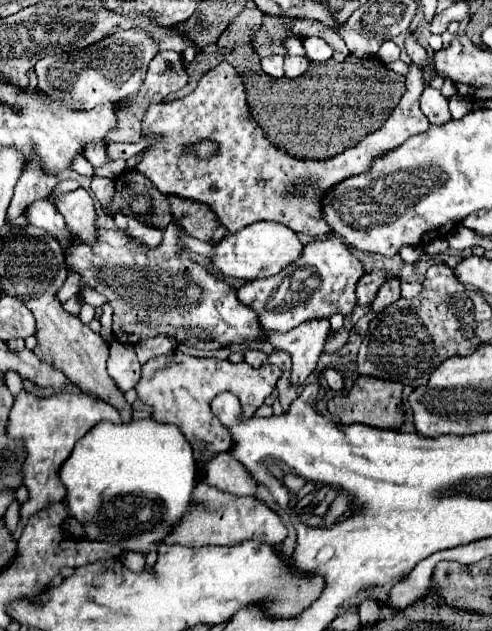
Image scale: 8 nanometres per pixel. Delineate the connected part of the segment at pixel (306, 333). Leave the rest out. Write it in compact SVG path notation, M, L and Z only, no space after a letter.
M310 320L288 334L274 334L264 330L264 340L276 348L288 350L292 354L292 384L300 386L312 374L318 364L318 356L330 336L330 320Z

